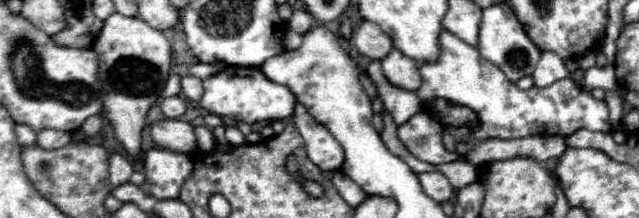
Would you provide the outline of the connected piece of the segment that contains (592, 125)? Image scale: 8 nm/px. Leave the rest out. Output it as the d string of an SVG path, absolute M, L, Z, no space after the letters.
M442 31L440 33L440 57L434 63L422 63L420 75L422 75L422 87L416 91L422 103L430 103L436 97L448 99L452 103L460 103L470 107L480 121L478 129L470 127L446 127L448 133L452 133L460 141L470 139L518 139L526 135L572 135L578 129L588 131L612 131L608 121L608 107L604 101L594 99L586 89L574 85L574 81L560 79L552 83L550 87L538 89L530 87L526 91L518 89L514 83L498 71L490 61L482 59L476 47L462 43L456 35Z

